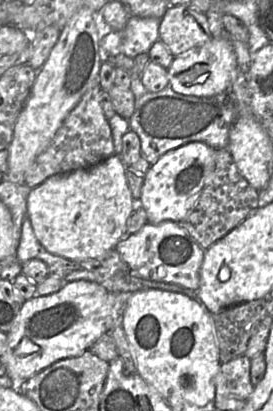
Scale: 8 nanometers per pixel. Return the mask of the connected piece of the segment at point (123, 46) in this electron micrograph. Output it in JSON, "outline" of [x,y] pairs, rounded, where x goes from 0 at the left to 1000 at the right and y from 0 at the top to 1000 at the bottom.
{"outline":[[[476,39],[447,73],[414,73],[366,97],[370,151],[436,131],[491,144],[505,131],[542,129],[582,97],[582,61],[582,44]]]}

